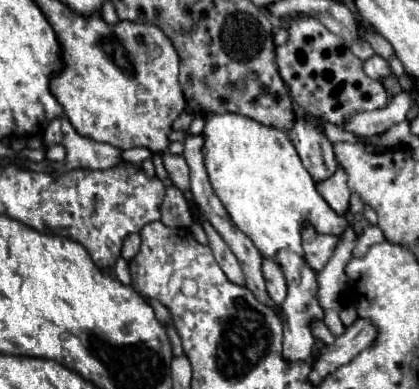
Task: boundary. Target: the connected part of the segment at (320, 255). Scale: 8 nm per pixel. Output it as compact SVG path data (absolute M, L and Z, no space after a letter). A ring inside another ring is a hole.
M307 226L303 230L303 248L305 248L305 260L309 262L309 266L317 272L323 270L333 254L337 242L339 242L339 238L315 234L313 228Z

